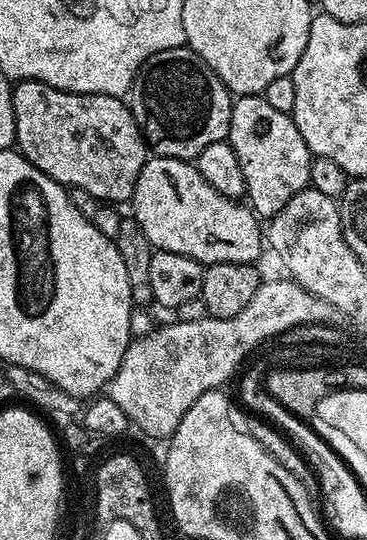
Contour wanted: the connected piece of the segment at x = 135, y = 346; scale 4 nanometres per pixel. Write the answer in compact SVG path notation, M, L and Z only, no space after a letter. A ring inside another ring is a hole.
M275 279L264 284L263 290L253 295L245 310L229 319L220 317L202 317L197 320L174 320L169 325L156 326L145 334L132 338L122 355L121 367L114 373L108 388L109 396L125 412L128 422L137 425L147 436L153 439L168 440L177 429L177 424L184 418L185 412L207 390L222 388L225 381L234 373L241 361L253 349L260 348L262 338L279 329L289 327L291 323L307 319L333 319L335 313L319 301L311 299L311 293L305 292L293 281ZM280 295L291 296L293 301L279 301Z

